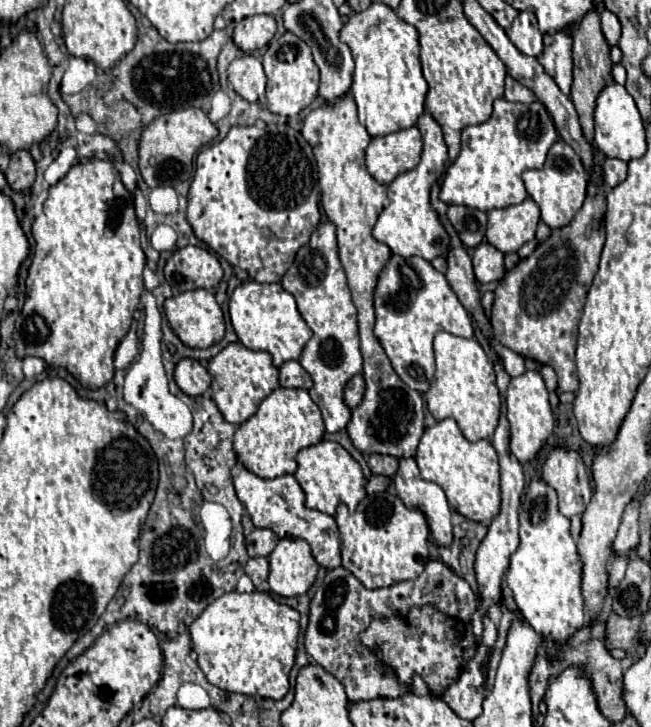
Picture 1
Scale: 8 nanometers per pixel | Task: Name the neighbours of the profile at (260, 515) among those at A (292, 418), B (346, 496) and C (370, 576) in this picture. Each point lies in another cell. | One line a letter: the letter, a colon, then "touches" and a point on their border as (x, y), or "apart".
A: touches (263, 477)
B: touches (304, 499)
C: touches (339, 539)

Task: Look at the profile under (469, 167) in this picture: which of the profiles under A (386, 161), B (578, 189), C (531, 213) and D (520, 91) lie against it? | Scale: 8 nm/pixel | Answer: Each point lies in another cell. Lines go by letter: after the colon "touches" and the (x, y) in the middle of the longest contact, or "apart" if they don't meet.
A: apart
B: touches (535, 168)
C: touches (509, 206)
D: touches (518, 101)

